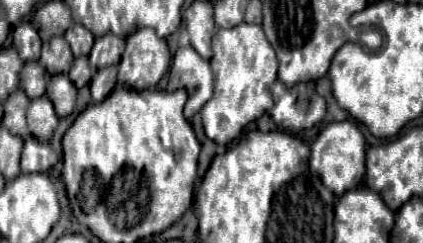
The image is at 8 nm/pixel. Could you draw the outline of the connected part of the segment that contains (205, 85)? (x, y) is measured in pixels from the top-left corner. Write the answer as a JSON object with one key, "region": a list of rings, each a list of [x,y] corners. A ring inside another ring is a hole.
{"region":[[[179,47],[173,57],[167,91],[177,89],[185,89],[189,95],[185,105],[187,119],[191,119],[213,95],[213,73],[209,61],[201,59],[193,47]]]}

